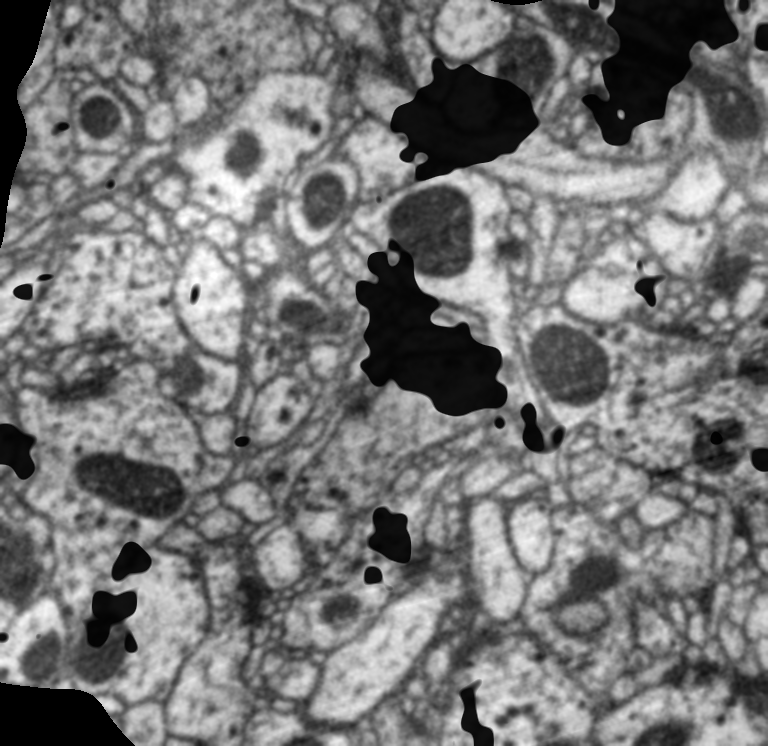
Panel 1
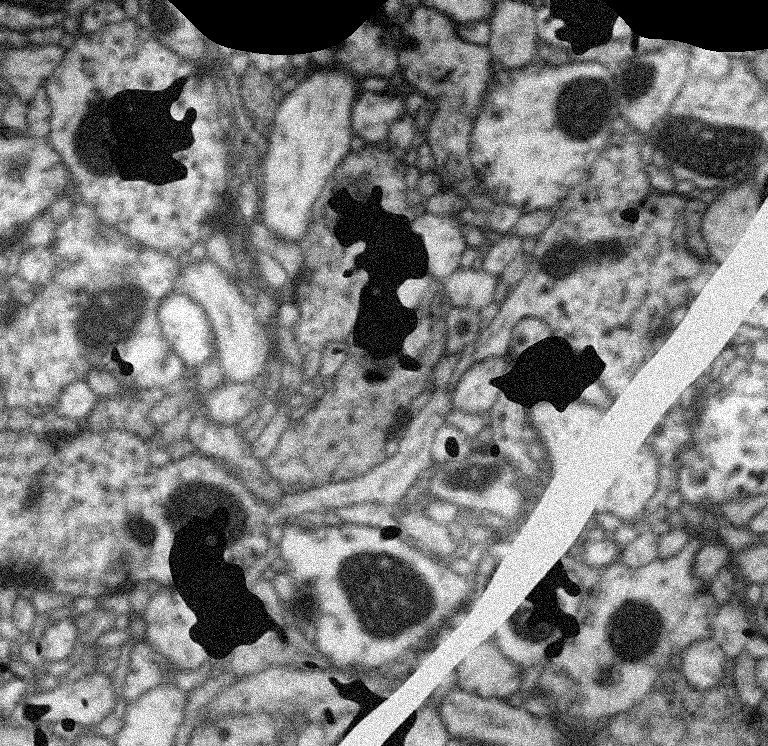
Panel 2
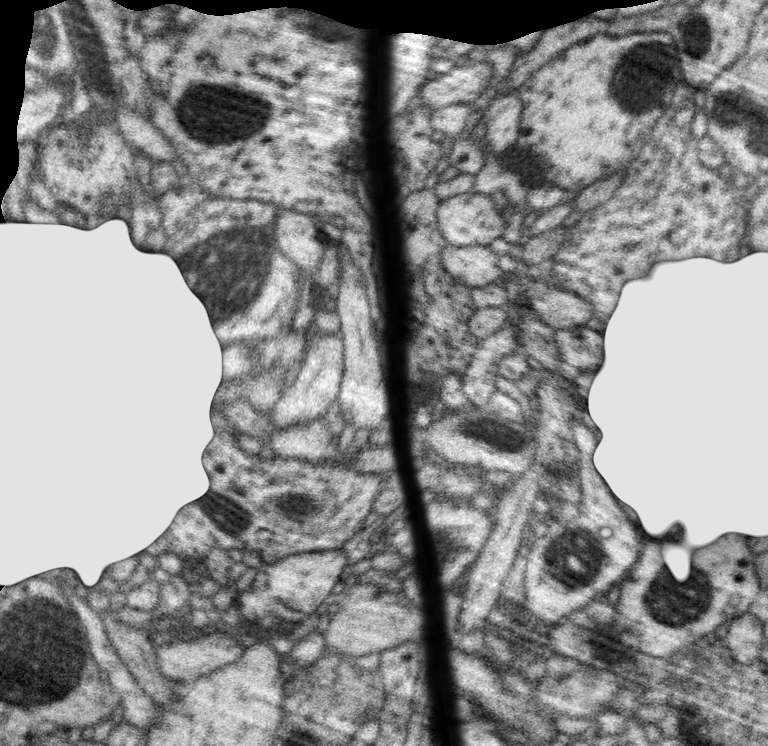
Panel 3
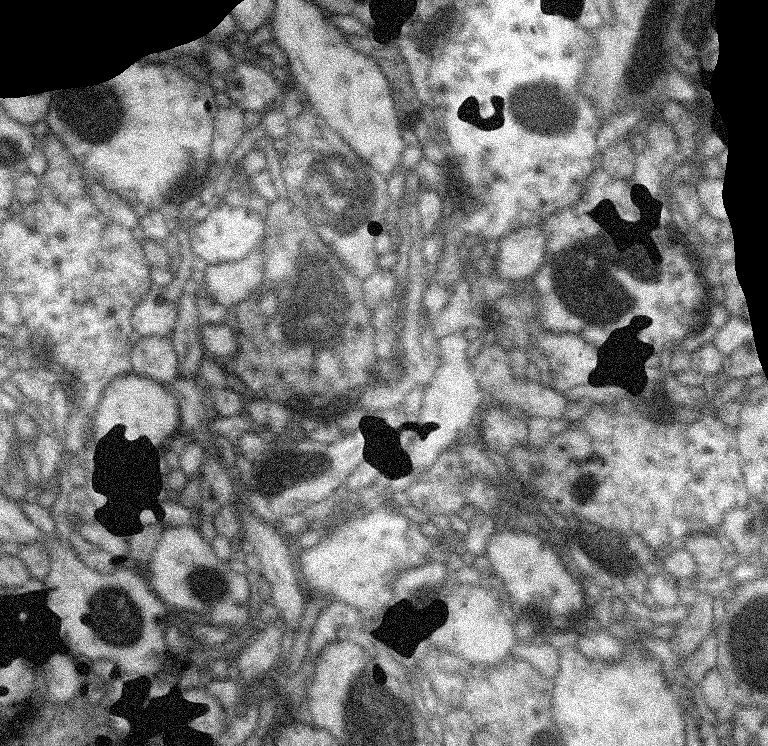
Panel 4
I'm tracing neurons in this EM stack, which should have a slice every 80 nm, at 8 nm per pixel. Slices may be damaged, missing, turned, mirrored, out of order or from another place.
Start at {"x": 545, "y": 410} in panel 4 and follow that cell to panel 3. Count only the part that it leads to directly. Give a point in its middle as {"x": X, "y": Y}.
{"x": 321, "y": 374}

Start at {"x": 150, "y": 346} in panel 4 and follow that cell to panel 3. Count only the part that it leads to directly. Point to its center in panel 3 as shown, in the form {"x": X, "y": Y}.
{"x": 584, "y": 347}

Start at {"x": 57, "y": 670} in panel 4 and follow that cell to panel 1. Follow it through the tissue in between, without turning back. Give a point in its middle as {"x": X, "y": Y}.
{"x": 192, "y": 101}

